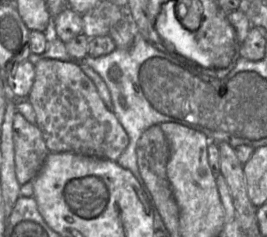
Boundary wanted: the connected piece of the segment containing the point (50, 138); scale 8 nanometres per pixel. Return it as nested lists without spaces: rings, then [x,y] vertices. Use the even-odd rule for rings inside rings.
[[[42,59],[35,64],[35,80],[28,95],[36,114],[36,125],[40,129],[49,152],[71,152],[78,155],[117,161],[129,145],[129,136],[115,116],[100,98],[91,79],[77,62],[58,59]]]

